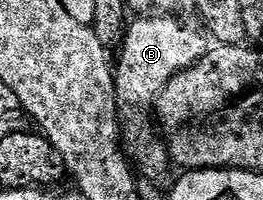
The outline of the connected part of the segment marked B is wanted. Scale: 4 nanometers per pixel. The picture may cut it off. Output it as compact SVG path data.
M155 16L155 17L137 17L127 27L124 36L123 45L118 50L120 59L114 62L114 77L116 80L116 112L120 116L120 125L122 127L122 146L126 151L127 157L134 163L140 178L145 178L157 184L163 183L163 178L168 174L170 159L168 157L168 146L158 129L158 119L154 113L156 101L160 94L170 84L178 72L190 68L202 56L207 54L210 49L210 42L201 31L195 30L192 26L187 26L187 21L181 20L176 16Z

